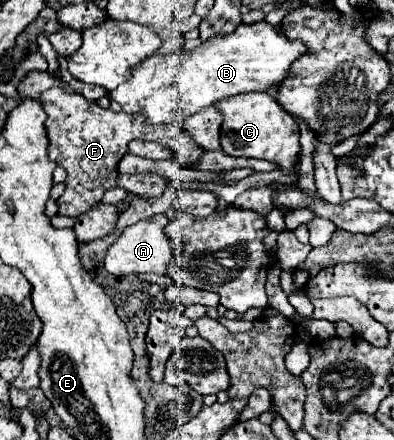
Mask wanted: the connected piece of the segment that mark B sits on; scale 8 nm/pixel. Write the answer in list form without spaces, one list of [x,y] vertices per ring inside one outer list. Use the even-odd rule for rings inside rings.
[[[265,20],[255,24],[239,24],[239,28],[233,34],[211,38],[191,52],[177,52],[171,56],[149,56],[147,60],[143,60],[143,64],[137,64],[131,70],[131,78],[119,84],[109,96],[115,102],[119,102],[119,106],[127,114],[141,112],[143,116],[147,116],[147,120],[151,120],[151,124],[183,124],[201,108],[211,106],[223,98],[237,96],[241,92],[265,92],[267,88],[281,84],[291,76],[291,64],[303,54],[307,54],[307,46],[301,40],[287,40],[277,26],[271,26]]]

